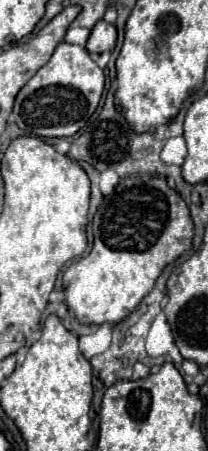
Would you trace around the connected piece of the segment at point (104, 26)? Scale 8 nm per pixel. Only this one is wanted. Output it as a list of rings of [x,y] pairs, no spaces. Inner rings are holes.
[[[100,20],[90,32],[86,50],[90,54],[102,54],[106,50],[112,50],[114,46],[116,46],[116,26]]]

